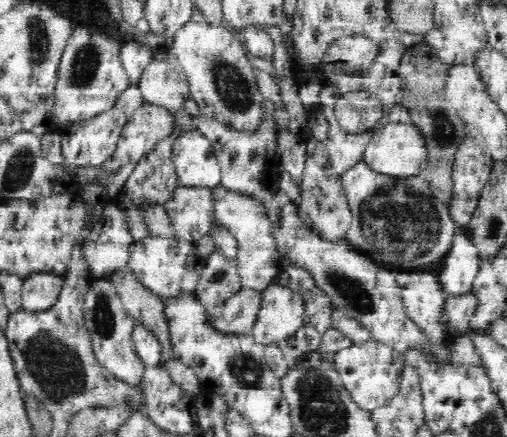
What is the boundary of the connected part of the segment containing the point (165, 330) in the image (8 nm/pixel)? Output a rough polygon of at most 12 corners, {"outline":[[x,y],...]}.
{"outline":[[124,267],[110,282],[135,325],[160,344],[160,369],[176,359],[166,303]]}

